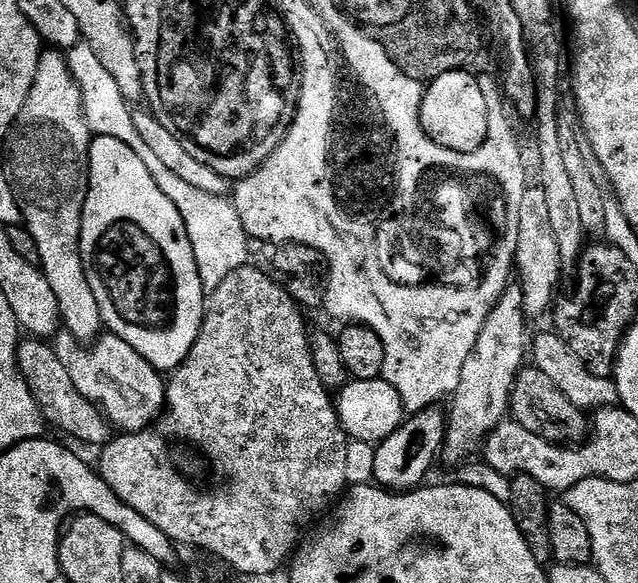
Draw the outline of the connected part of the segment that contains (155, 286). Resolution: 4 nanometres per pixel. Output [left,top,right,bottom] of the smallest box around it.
[79,136,208,372]

